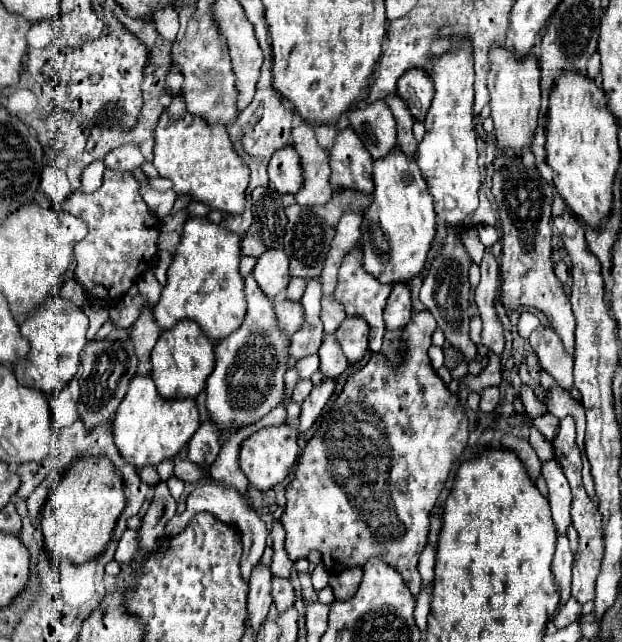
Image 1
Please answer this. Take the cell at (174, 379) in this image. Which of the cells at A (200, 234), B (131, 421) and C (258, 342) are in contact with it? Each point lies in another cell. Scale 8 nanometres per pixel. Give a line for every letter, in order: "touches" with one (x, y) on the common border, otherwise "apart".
A: touches (197, 326)
B: touches (164, 398)
C: touches (213, 367)

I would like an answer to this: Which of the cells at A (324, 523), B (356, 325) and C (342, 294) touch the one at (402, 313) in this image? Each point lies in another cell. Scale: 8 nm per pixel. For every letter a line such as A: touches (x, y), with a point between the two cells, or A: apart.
A: touches (409, 319)
B: apart
C: touches (385, 307)

